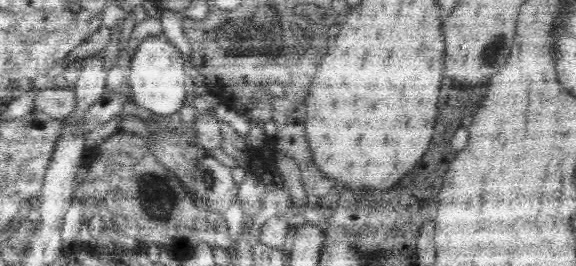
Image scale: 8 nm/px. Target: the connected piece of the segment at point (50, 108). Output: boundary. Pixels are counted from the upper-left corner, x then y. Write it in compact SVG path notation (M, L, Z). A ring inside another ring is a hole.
M72 85L63 88L53 87L40 89L35 94L34 102L38 111L42 111L52 119L63 119L75 107L76 99Z

